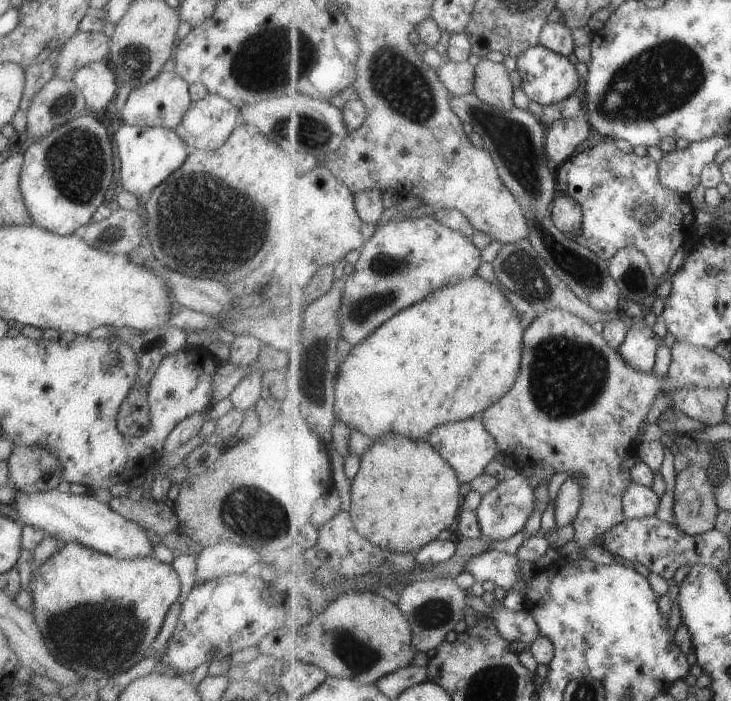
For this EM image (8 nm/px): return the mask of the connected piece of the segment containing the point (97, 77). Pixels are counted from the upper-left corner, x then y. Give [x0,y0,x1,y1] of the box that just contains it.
[72,60,120,110]

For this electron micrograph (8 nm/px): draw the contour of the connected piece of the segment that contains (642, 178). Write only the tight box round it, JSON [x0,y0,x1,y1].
[557,139,697,278]

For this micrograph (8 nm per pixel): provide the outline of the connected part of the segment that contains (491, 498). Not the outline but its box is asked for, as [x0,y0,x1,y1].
[476,472,536,540]

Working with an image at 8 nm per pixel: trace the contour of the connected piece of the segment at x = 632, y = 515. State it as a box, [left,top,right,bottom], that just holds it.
[625,483,662,519]

